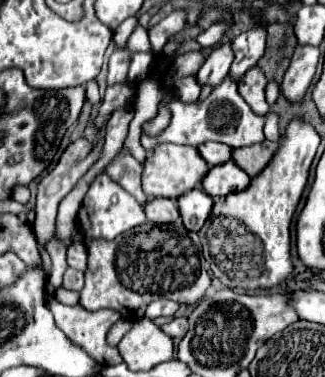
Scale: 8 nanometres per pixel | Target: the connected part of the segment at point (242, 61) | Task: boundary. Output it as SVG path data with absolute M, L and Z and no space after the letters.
M251 29L251 31L241 33L239 37L231 39L231 49L233 49L235 59L231 63L229 77L235 83L239 83L239 79L247 73L247 69L255 67L257 61L263 57L265 39L267 39L265 29Z

